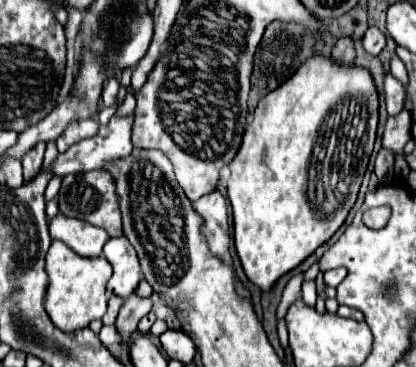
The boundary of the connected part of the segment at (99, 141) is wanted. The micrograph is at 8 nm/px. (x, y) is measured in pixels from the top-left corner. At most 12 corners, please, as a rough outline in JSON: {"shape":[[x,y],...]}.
{"shape":[[112,115],[94,137],[52,163],[52,173],[102,169],[132,151],[134,115]]}

